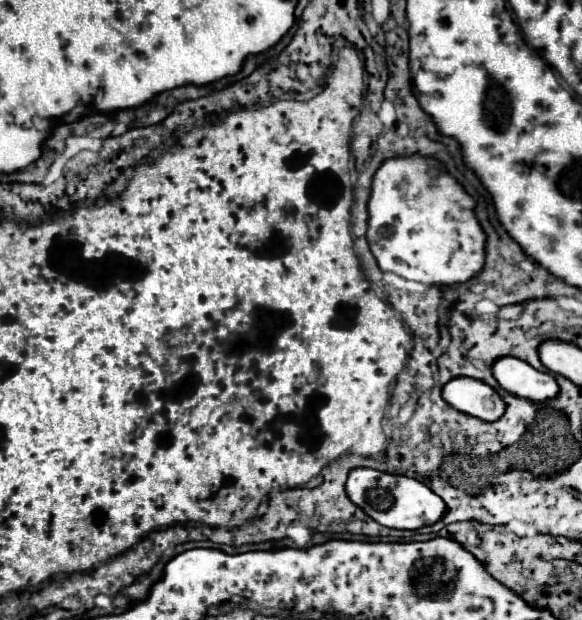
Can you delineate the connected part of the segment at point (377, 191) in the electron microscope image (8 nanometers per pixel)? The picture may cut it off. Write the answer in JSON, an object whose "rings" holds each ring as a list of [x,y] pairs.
{"rings":[[[413,153],[411,157],[391,157],[387,161],[381,163],[381,167],[375,171],[373,175],[373,183],[371,183],[371,197],[369,197],[369,205],[367,205],[367,211],[369,211],[369,231],[367,231],[367,241],[369,241],[369,247],[371,247],[371,253],[375,255],[381,271],[389,271],[389,273],[395,273],[403,279],[409,279],[409,281],[421,281],[425,285],[455,285],[455,283],[465,283],[469,281],[475,273],[481,271],[483,263],[485,263],[485,243],[487,243],[487,235],[481,227],[481,223],[477,221],[475,217],[475,199],[465,191],[463,185],[459,185],[449,173],[447,169],[443,167],[441,161],[437,161],[435,157],[419,157],[419,153]]]}

